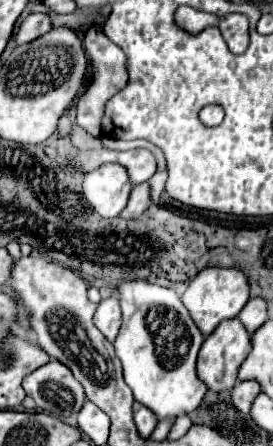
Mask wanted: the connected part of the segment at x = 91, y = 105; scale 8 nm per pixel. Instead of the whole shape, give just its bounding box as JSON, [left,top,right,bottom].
[76,24,128,136]

